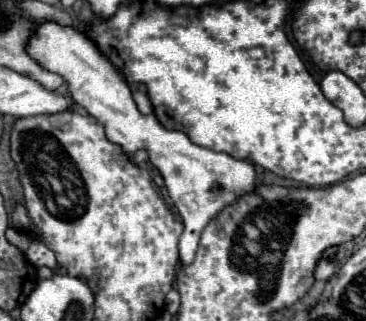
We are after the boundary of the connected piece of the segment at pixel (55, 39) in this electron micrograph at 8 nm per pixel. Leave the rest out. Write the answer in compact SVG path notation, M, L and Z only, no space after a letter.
M44 20L42 24L36 26L36 30L32 32L32 36L28 38L26 42L26 52L48 72L54 72L54 74L60 74L64 78L64 82L68 84L68 90L70 90L70 96L72 100L84 108L90 116L94 116L98 122L104 124L104 130L106 130L106 138L118 146L122 146L122 150L126 154L136 154L138 150L146 150L148 156L150 156L150 162L160 170L160 174L164 176L166 180L166 188L168 188L168 194L170 194L170 200L174 202L174 206L178 208L180 216L182 216L182 224L184 224L184 232L180 236L180 260L182 264L188 264L192 262L194 258L194 252L198 248L198 240L200 240L200 234L202 230L206 228L208 222L212 222L214 218L218 218L218 214L230 204L236 204L242 196L250 194L256 190L256 170L250 162L246 160L238 160L238 158L232 158L230 154L224 154L224 152L214 152L210 148L204 148L204 146L198 146L198 144L192 144L188 140L186 134L182 132L176 132L176 130L164 130L164 126L160 126L160 122L156 120L154 114L140 114L134 100L132 100L132 94L130 94L130 88L124 80L124 76L112 66L112 62L102 56L102 52L96 48L96 44L92 40L88 40L88 36L84 36L82 32L74 30L72 26L62 26L58 24L56 20Z

